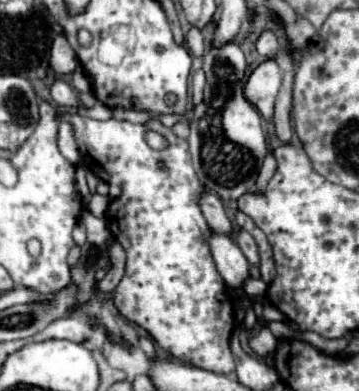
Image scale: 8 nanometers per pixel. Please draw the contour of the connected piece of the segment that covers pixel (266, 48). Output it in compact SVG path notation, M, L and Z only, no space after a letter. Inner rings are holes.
M263 31L257 41L257 51L267 57L275 57L279 51L279 39L273 31Z

